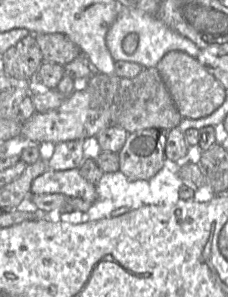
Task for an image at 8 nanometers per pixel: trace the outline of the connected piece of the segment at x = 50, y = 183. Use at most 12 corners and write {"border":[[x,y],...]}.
{"border":[[47,169],[32,194],[63,194],[93,203],[95,185],[79,169]]}

